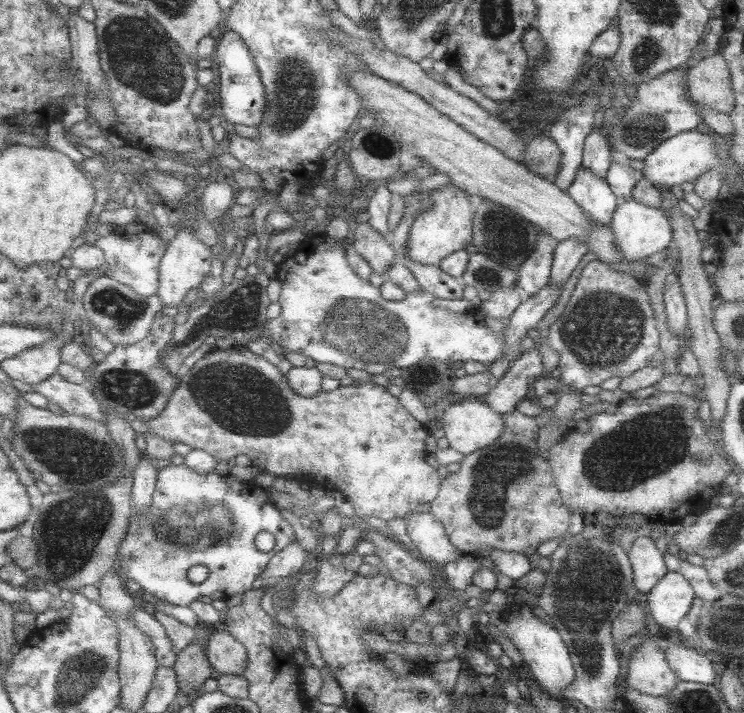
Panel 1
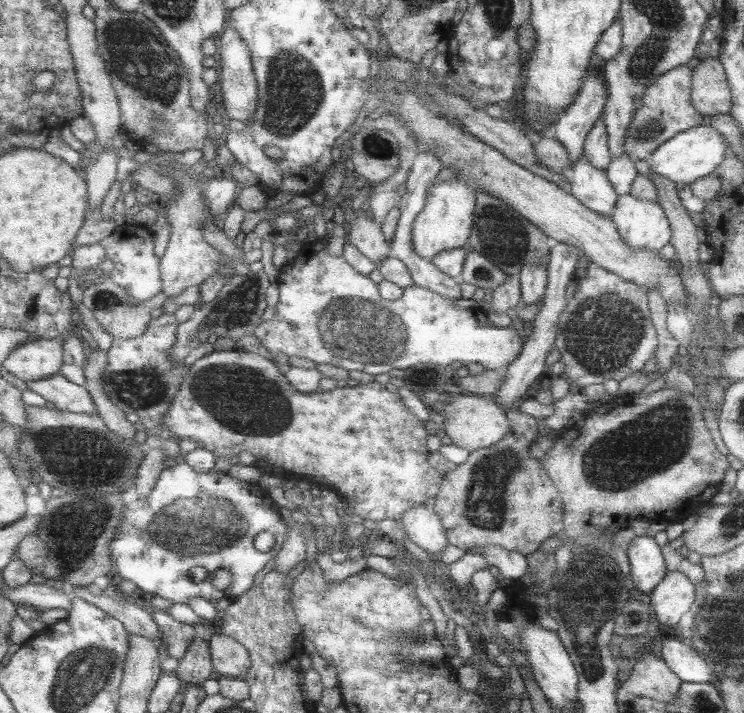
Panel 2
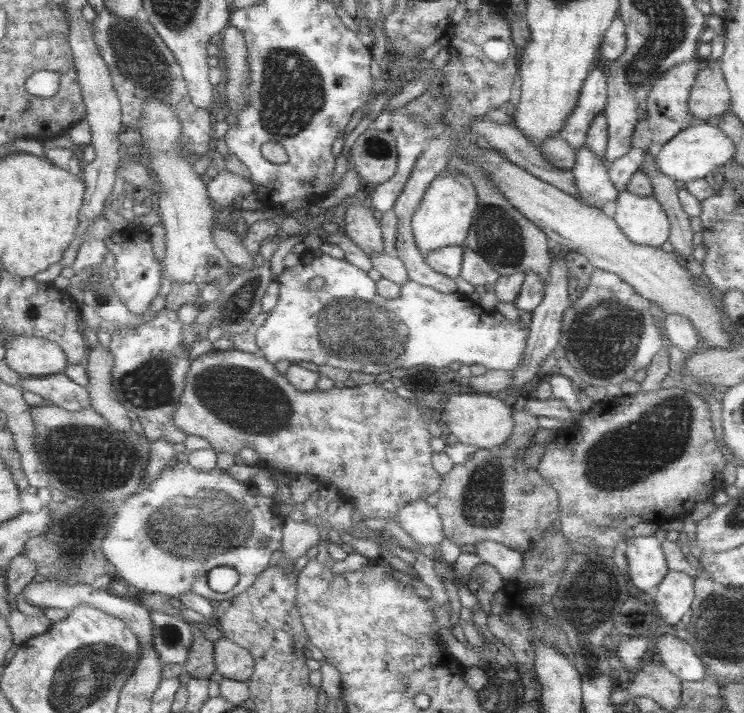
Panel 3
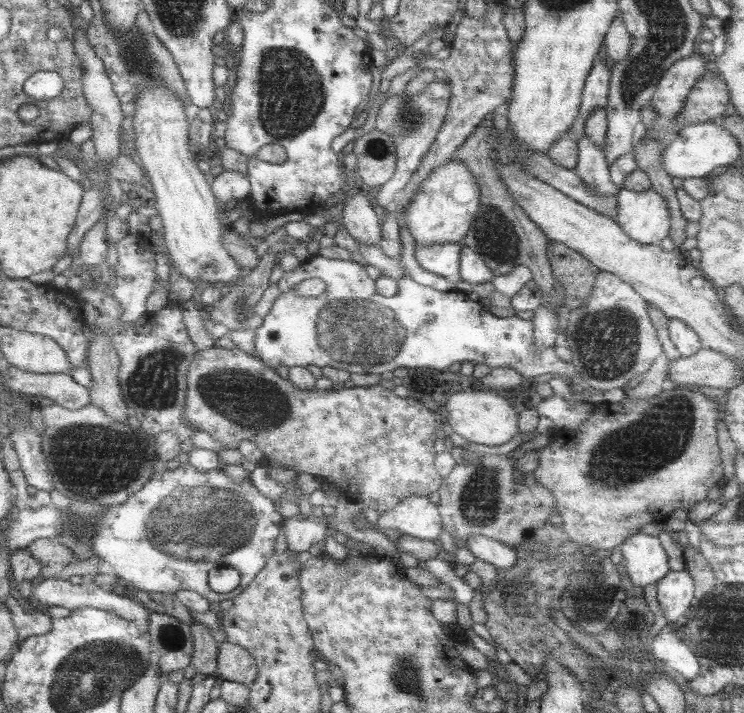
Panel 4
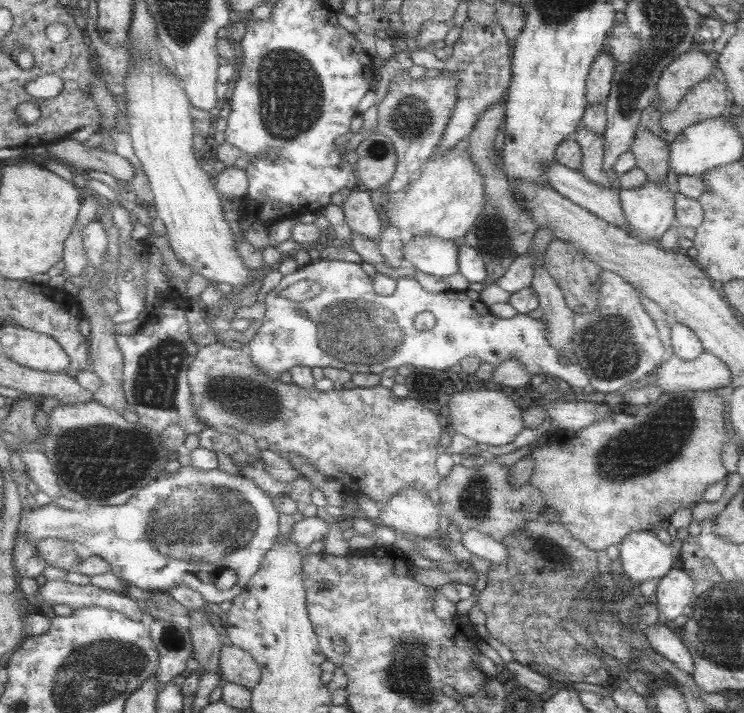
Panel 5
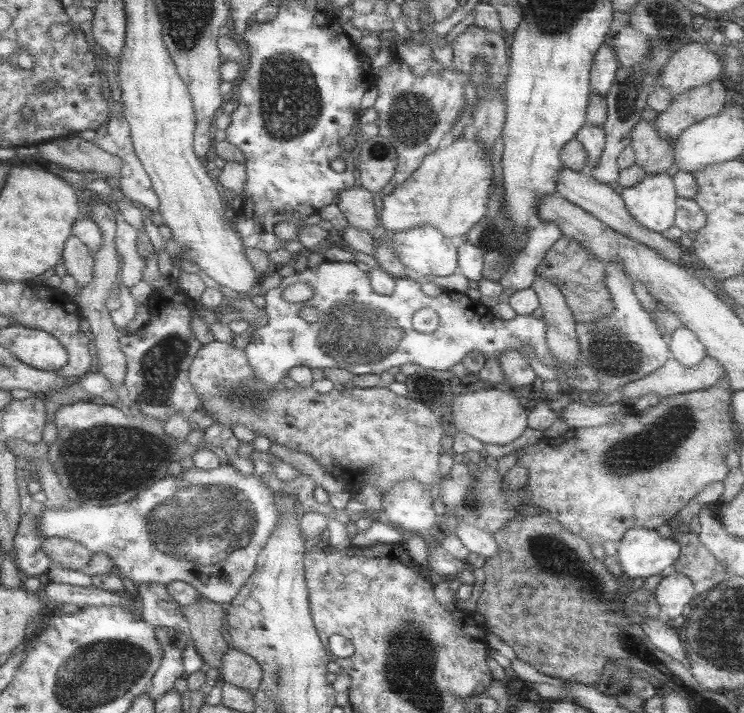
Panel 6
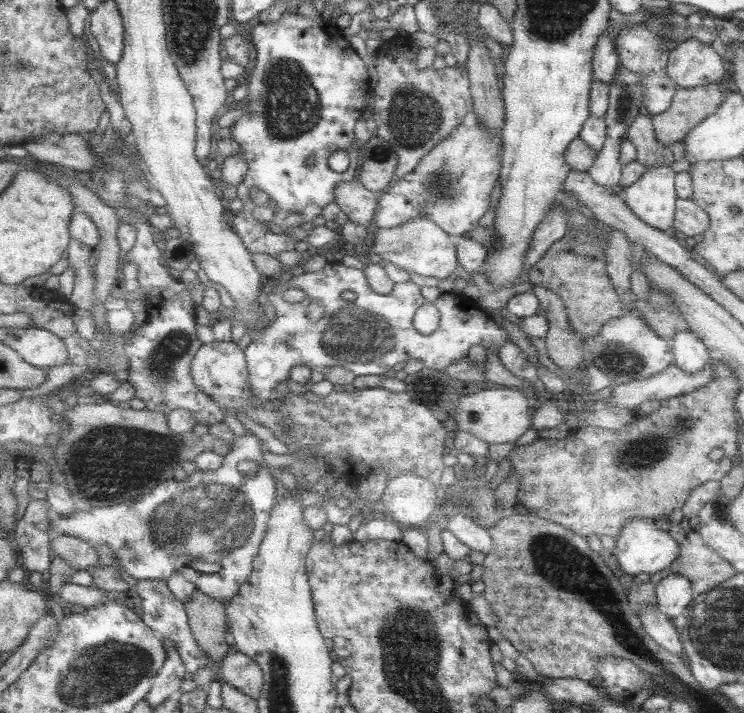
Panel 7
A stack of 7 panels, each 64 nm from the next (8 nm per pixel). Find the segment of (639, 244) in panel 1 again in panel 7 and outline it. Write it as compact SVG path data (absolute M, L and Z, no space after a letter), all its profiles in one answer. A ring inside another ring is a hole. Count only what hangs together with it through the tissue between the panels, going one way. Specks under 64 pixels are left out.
M671 166L645 168L641 178L621 192L621 200L645 224L671 232L677 202L675 172Z

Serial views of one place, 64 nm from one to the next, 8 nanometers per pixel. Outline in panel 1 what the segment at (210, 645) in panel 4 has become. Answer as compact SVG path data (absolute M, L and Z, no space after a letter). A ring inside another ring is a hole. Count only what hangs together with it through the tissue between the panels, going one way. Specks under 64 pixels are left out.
M193 642L179 654L175 670L179 674L181 692L187 696L195 694L197 690L203 690L203 684L213 676L215 668L209 660L207 648L199 642Z

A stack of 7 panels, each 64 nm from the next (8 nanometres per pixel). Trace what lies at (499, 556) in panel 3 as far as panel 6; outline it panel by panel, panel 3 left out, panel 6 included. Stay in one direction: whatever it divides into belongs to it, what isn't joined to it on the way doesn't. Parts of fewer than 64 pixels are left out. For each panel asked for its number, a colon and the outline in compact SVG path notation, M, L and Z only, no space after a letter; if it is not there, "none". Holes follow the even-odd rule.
4: M475 534L469 540L465 540L465 546L481 560L493 564L497 570L511 570L511 566L517 564L517 552L515 548L497 542L493 538L487 538L483 534Z
5: M471 528L471 530L463 532L461 536L463 536L463 538L461 538L461 544L463 544L467 550L471 550L475 556L485 558L485 560L489 560L489 562L499 564L499 562L509 560L509 556L511 556L509 550L507 550L507 546L505 546L503 542L499 542L497 538L485 534L485 532L481 532L481 530L473 530L473 528Z
6: M457 520L457 526L453 530L455 536L459 536L463 540L463 544L475 552L475 554L481 554L485 560L487 558L493 558L499 554L499 544L497 544L497 538L487 532L487 530L481 530L477 526L471 526L463 520Z

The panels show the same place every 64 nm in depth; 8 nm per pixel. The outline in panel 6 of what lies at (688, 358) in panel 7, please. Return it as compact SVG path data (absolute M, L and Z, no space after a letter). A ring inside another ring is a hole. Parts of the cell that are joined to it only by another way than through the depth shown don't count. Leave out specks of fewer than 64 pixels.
M677 328L671 334L669 354L671 360L675 360L683 368L695 368L697 364L703 362L703 358L707 358L703 346L697 342L697 336L685 328Z

